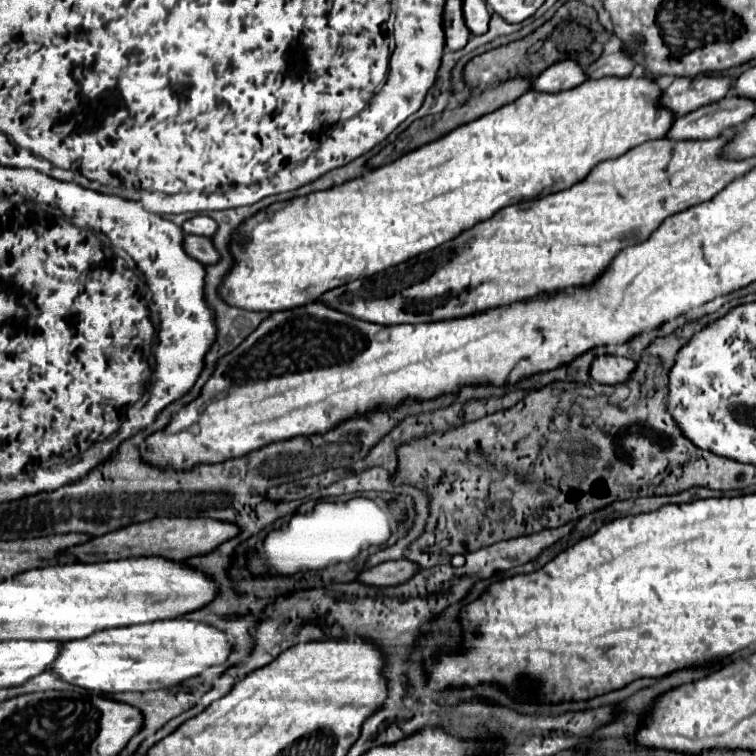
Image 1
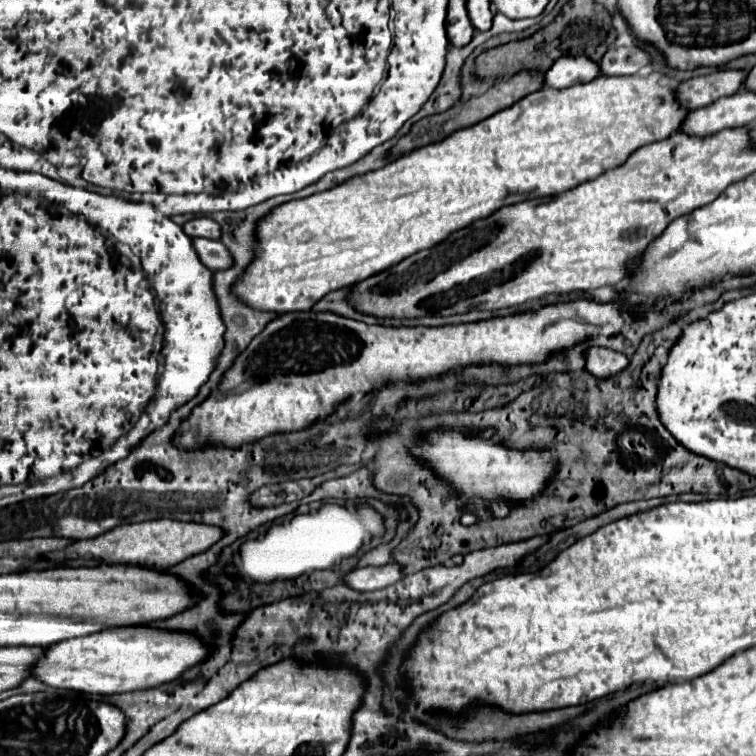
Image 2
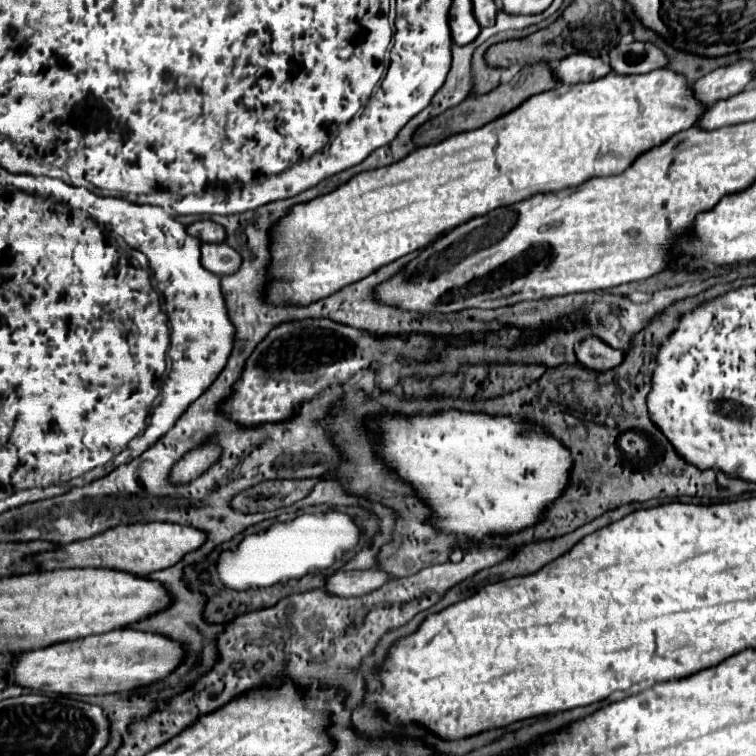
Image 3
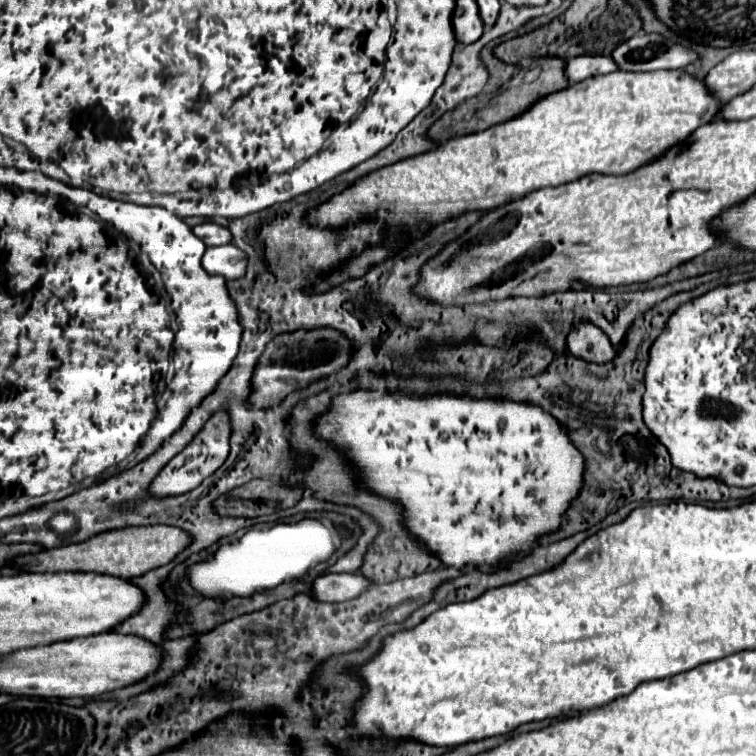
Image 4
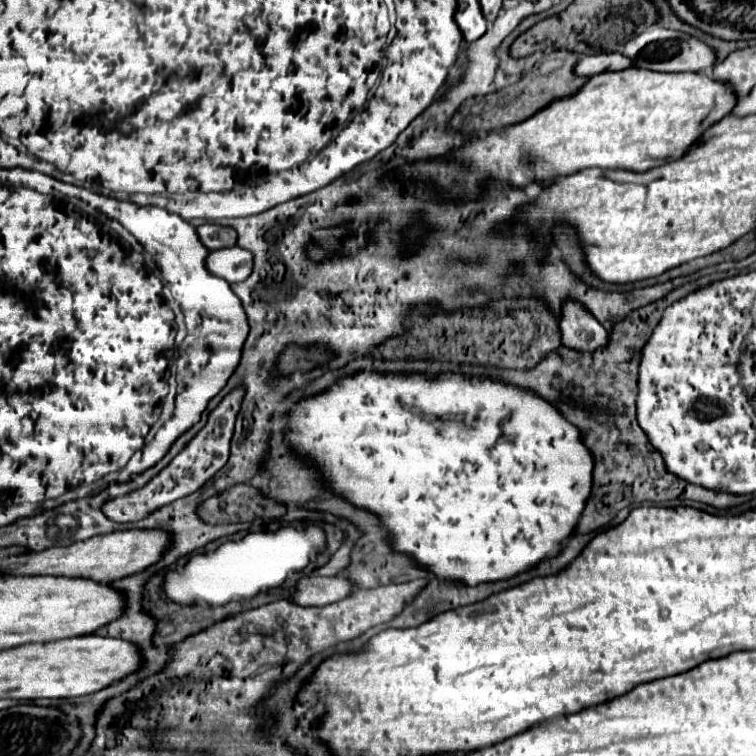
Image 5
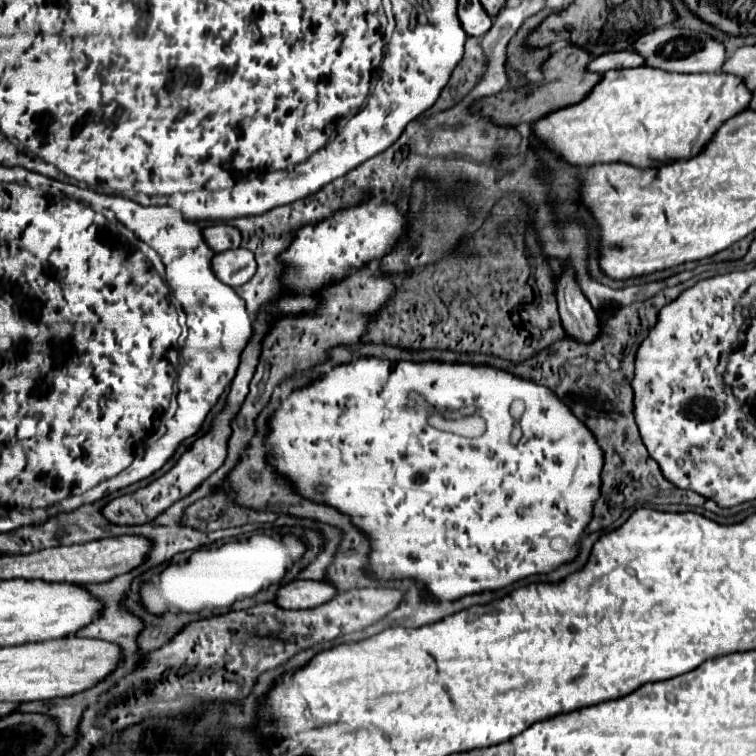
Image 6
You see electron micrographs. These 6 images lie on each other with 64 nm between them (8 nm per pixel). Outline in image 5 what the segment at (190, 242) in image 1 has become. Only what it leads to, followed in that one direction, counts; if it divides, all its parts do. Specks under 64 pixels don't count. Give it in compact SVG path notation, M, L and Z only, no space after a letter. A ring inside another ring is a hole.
M232 246L210 252L206 258L206 266L212 274L224 278L228 284L242 282L252 274L252 252Z

